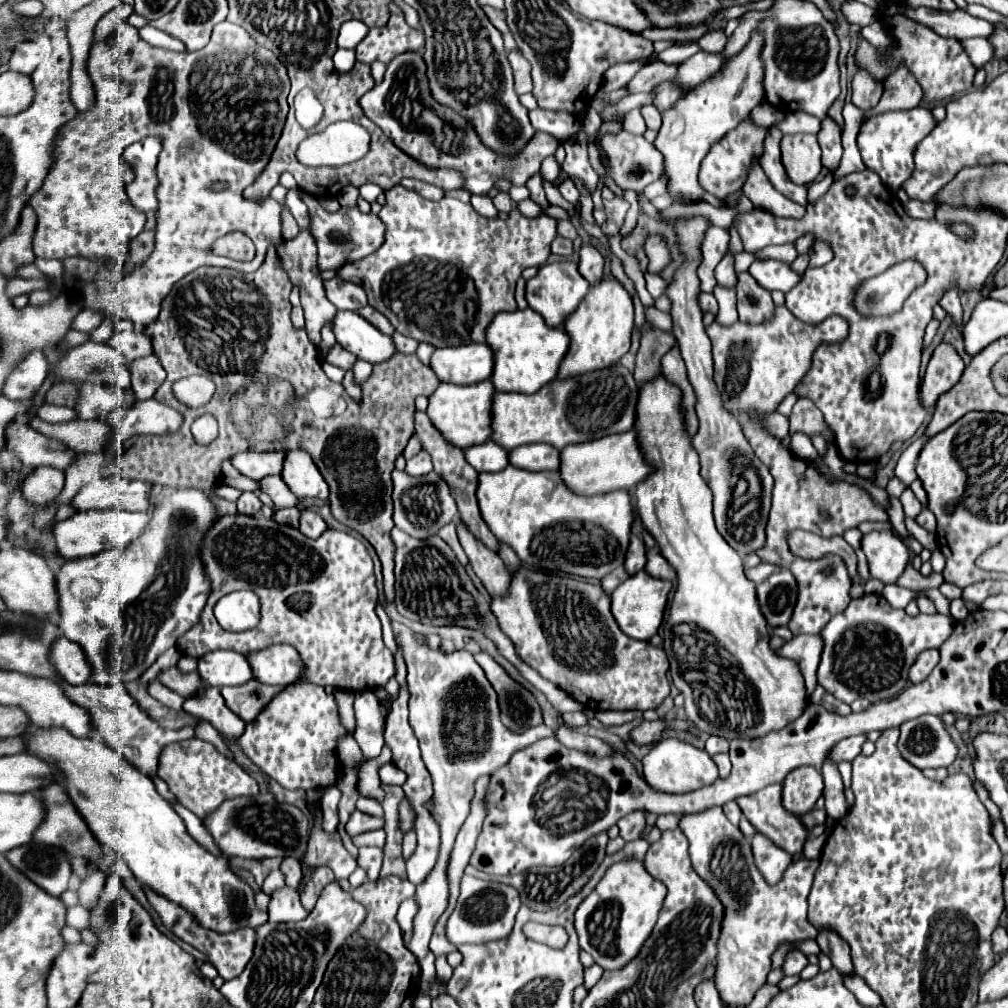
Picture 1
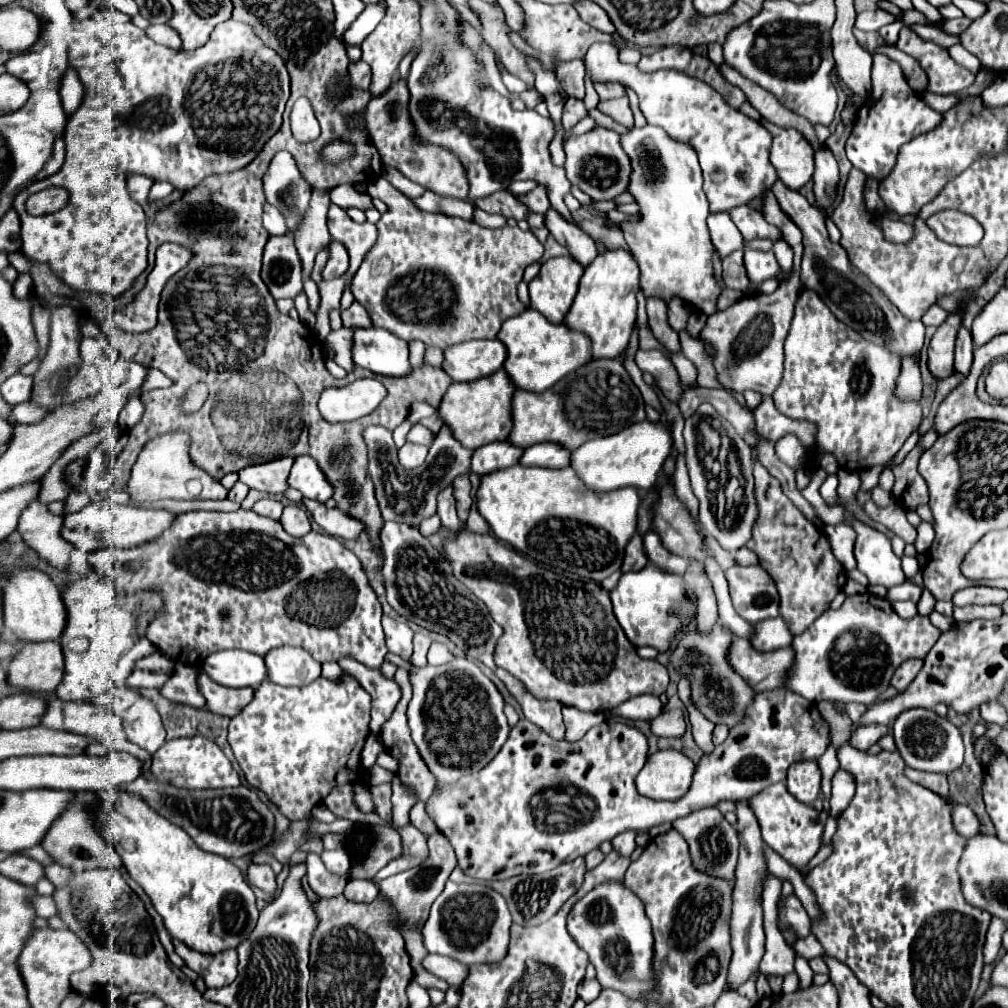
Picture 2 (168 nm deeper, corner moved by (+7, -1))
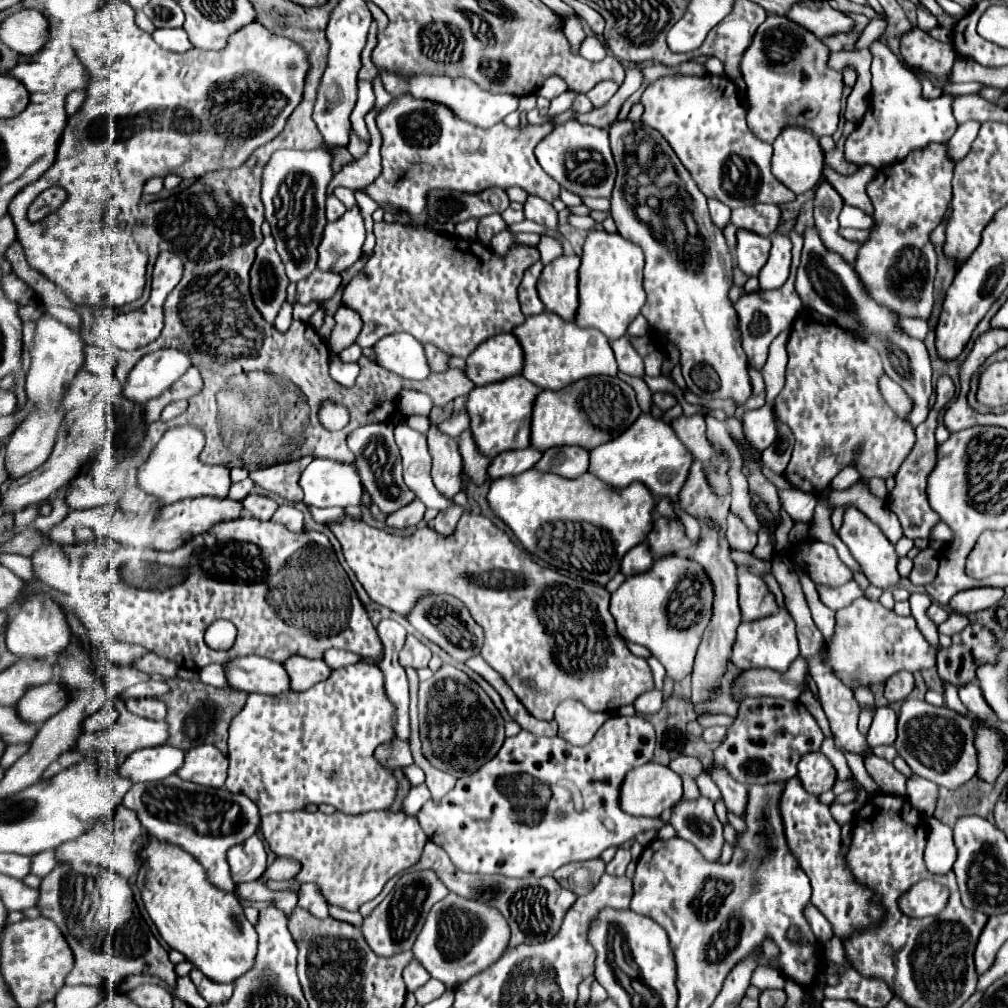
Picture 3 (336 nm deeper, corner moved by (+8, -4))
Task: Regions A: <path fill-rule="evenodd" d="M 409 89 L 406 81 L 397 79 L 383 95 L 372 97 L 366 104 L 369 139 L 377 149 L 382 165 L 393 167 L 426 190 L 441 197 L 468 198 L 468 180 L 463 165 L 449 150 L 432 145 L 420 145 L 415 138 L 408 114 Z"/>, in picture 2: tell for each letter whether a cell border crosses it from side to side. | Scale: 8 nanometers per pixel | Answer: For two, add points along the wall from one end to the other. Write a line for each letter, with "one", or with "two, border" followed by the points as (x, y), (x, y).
A: one

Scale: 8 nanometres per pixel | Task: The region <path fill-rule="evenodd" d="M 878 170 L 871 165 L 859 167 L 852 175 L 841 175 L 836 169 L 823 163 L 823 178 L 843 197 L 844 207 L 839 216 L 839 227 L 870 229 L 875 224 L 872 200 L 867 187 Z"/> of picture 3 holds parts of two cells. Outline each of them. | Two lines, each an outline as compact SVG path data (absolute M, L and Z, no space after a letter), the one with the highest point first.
M823 163L823 178L828 181L838 194L843 197L846 205L857 207L869 216L873 216L872 200L868 196L867 187L873 181L878 170L871 165L859 167L852 175L841 175L836 169Z
M844 205L839 216L839 227L852 227L853 229L870 229L875 224L873 216L869 216L864 211Z

